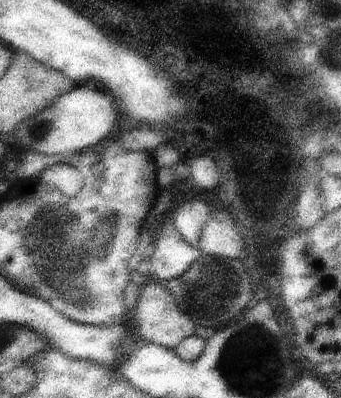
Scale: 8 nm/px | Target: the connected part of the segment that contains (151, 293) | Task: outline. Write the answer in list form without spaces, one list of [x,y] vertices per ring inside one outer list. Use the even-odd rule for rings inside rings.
[[[149,278],[139,294],[133,312],[140,335],[142,335],[141,341],[160,344],[175,350],[186,337],[194,335],[194,322],[185,311],[182,311],[166,283],[155,283],[153,279]]]

